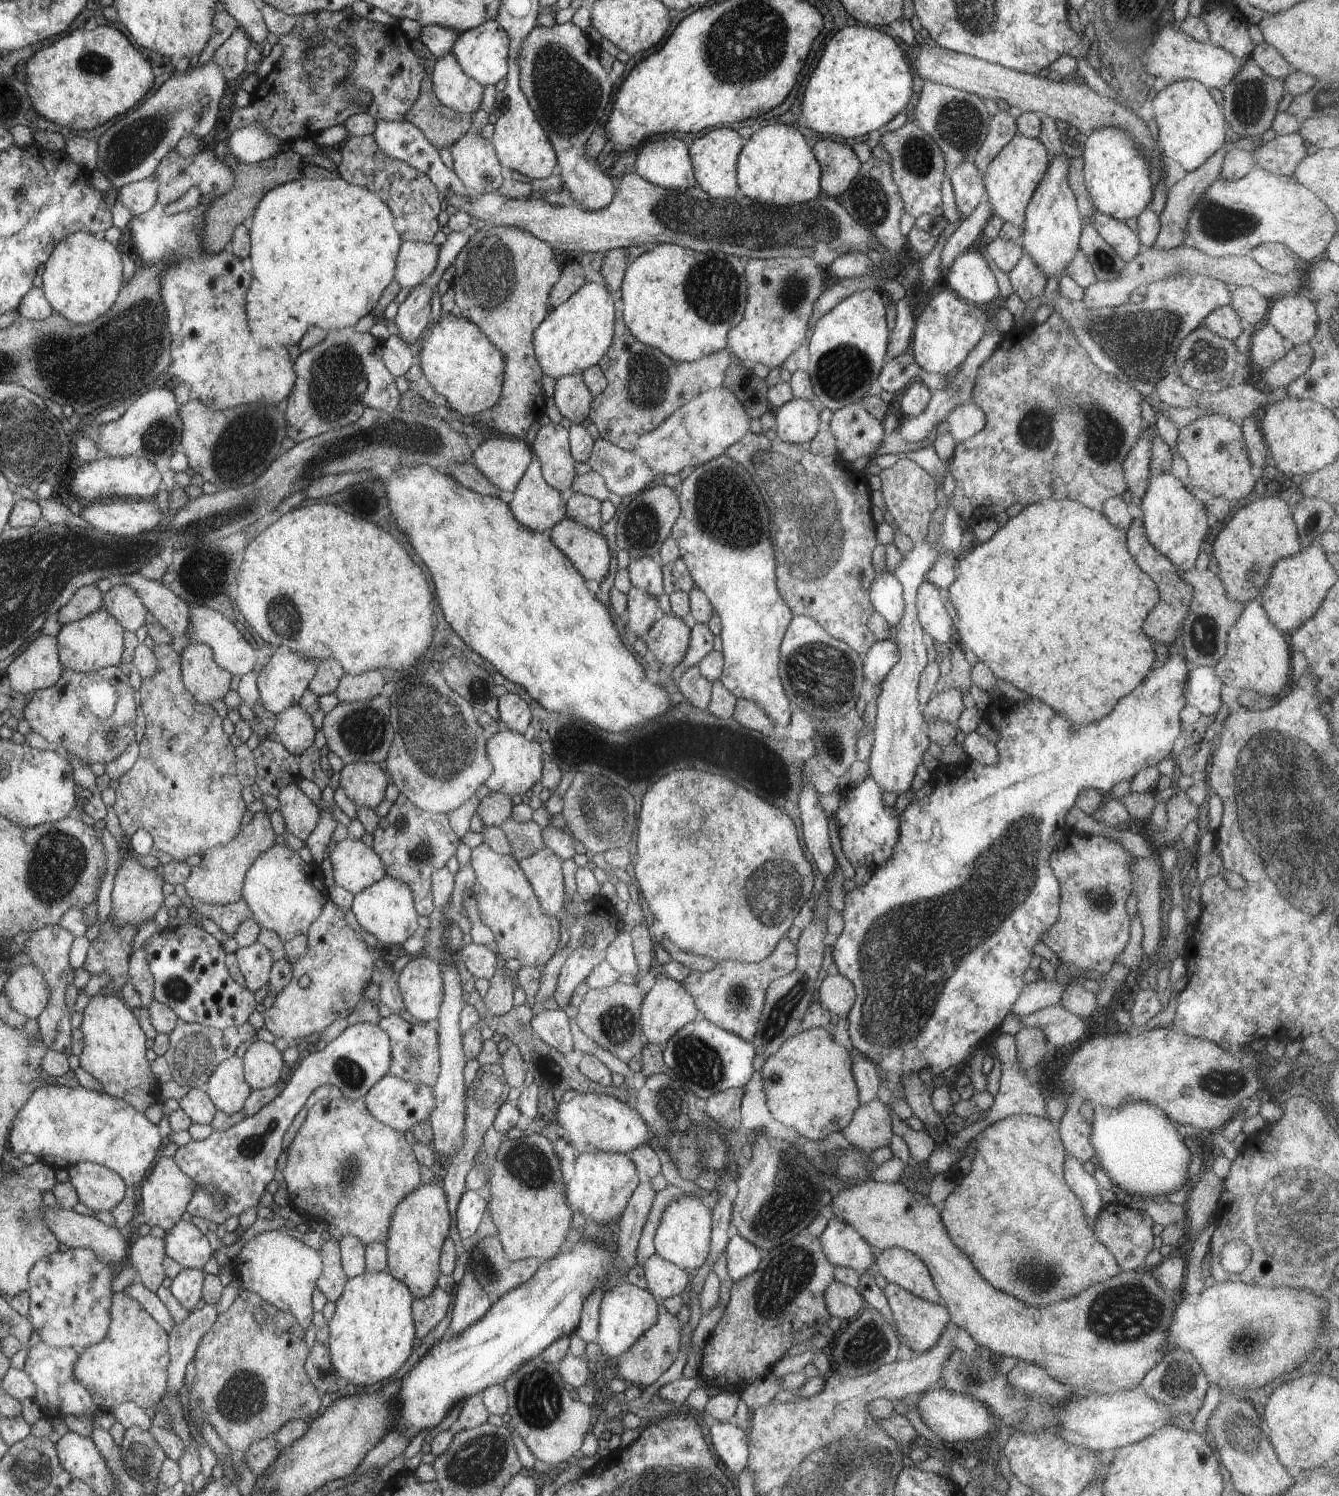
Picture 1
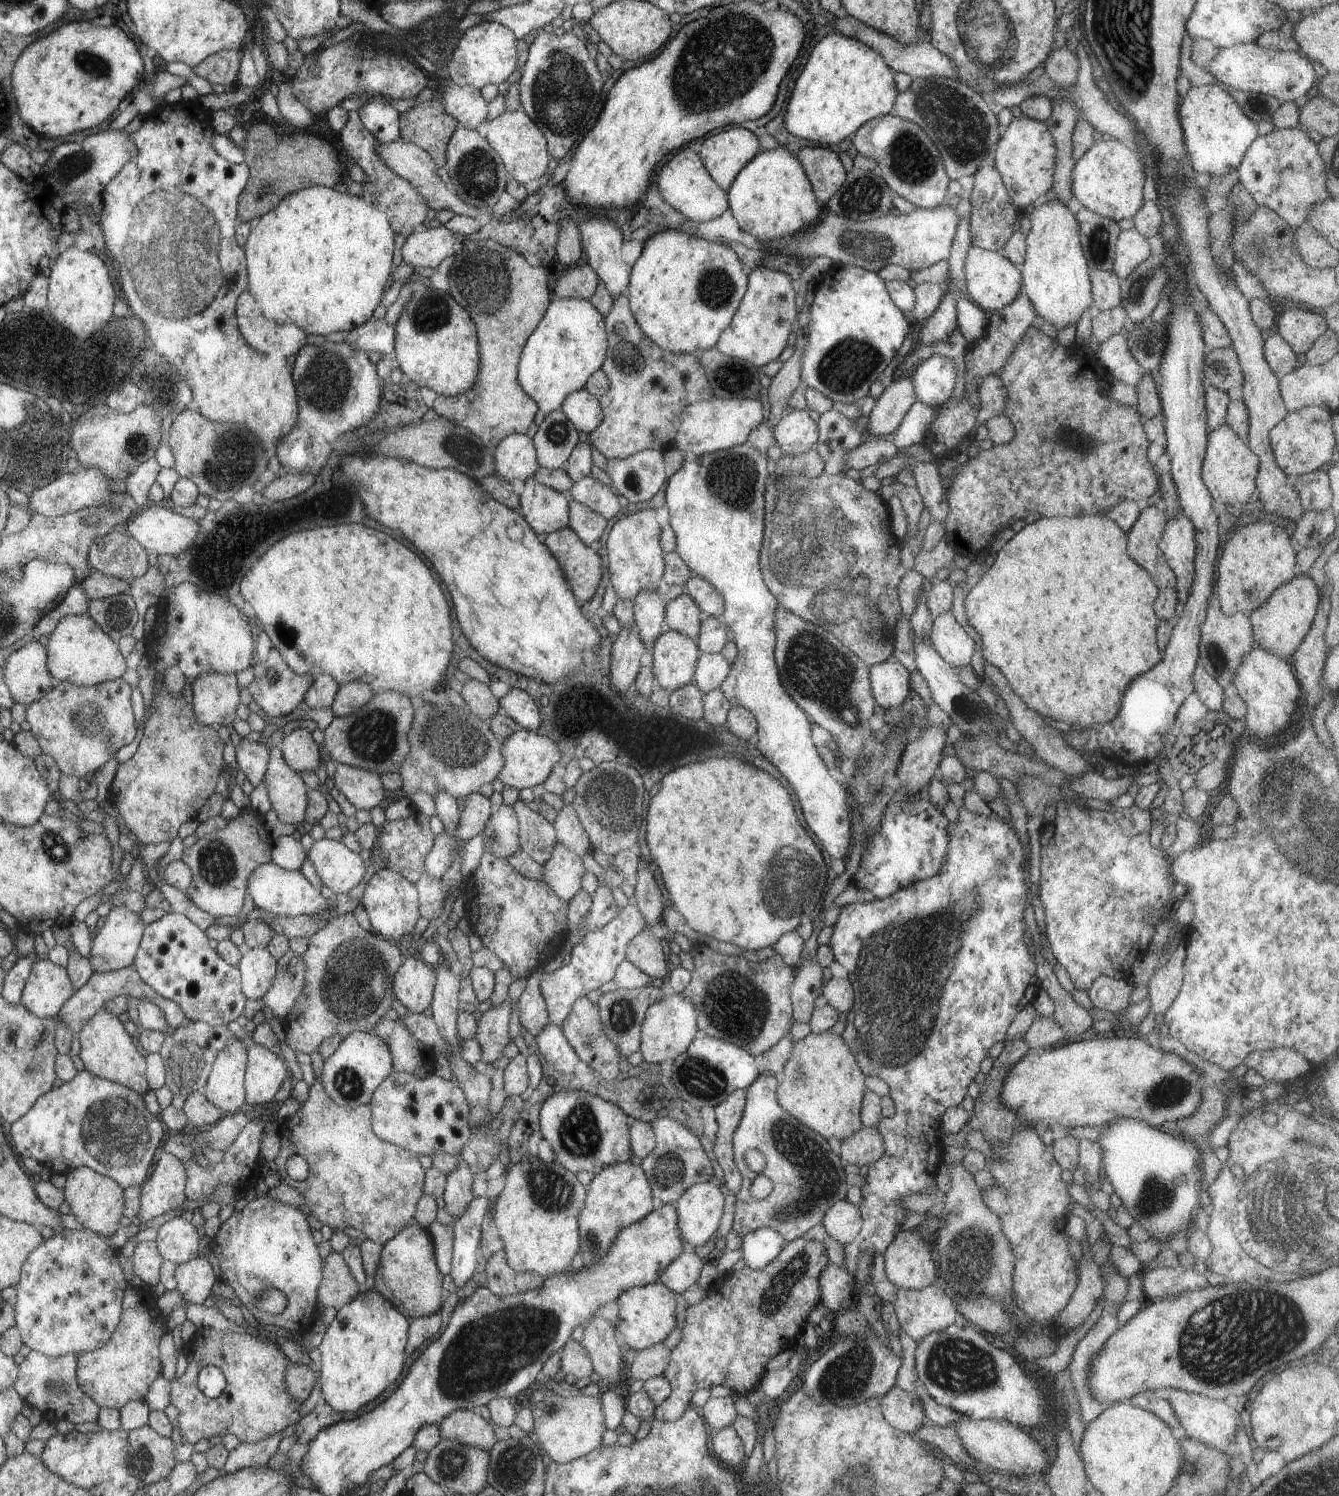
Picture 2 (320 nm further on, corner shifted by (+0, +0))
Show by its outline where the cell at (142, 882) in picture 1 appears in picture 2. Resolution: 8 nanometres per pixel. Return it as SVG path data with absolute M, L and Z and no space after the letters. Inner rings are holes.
M112 907L104 920L104 926L98 935L92 939L89 961L94 973L109 973L130 967L135 962L139 950L138 944L143 940L142 932L146 924L140 920L141 916L124 907Z

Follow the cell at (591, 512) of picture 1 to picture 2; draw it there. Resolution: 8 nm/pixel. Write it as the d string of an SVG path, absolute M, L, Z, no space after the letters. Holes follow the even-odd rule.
M570 498L568 508L568 526L583 539L585 544L590 546L592 542L602 538L608 526L607 518Z

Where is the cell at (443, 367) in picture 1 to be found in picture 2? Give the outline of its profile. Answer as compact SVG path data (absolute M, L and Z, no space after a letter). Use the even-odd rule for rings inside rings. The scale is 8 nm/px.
M419 286L411 296L408 306L404 305L399 314L395 335L394 350L398 366L411 382L449 398L461 395L475 385L480 362L478 327L468 311L464 310L449 292Z

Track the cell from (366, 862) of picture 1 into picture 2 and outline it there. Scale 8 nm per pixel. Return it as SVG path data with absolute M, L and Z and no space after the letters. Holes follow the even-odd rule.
M327 837L315 841L307 852L307 859L314 864L323 886L331 888L334 894L354 889L363 880L364 866L367 866L342 841Z

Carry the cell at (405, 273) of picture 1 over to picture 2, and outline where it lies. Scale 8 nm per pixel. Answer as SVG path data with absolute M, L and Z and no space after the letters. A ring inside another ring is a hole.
M444 225L433 229L424 227L408 235L402 247L403 261L410 263L413 268L436 268L446 254L453 256L454 242L454 233Z

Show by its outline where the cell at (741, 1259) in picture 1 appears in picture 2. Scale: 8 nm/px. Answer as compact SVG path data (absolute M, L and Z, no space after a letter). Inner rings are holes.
M760 1227L742 1239L742 1260L750 1268L764 1268L773 1261L789 1242L777 1230L768 1227Z

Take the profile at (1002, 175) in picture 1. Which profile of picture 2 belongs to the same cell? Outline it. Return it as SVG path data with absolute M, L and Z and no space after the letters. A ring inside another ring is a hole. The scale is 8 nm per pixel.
M1046 95L1025 98L1019 104L1023 115L1013 118L990 158L1002 177L1013 203L1022 213L1042 200L1046 192L1051 190L1054 182L1057 150L1055 140L1046 124L1051 117L1052 103L1051 98L1047 98Z

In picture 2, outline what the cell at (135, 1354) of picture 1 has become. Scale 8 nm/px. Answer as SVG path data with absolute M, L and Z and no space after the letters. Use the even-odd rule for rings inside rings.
M128 1287L124 1292L122 1314L110 1340L95 1351L82 1353L77 1357L77 1381L80 1388L99 1408L121 1409L127 1402L144 1400L148 1389L160 1377L158 1342L171 1330L167 1325L169 1317L158 1312L154 1295L147 1287Z

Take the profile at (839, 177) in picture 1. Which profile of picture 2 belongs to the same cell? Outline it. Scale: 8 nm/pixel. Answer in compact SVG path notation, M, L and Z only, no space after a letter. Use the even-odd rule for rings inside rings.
M822 146L804 147L794 155L813 186L817 202L825 205L844 184L847 170L839 154Z

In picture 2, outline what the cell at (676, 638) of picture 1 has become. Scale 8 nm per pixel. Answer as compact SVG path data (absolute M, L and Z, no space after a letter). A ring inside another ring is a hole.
M676 631L662 633L652 646L652 672L658 688L675 691L694 681L700 650L694 639Z

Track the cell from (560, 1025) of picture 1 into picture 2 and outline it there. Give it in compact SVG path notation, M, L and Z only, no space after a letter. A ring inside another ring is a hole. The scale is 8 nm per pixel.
M552 1023L546 1025L546 1028L536 1037L536 1042L540 1054L554 1070L568 1072L568 1074L574 1072L579 1056L574 1052L574 1048L568 1042L560 1026Z

